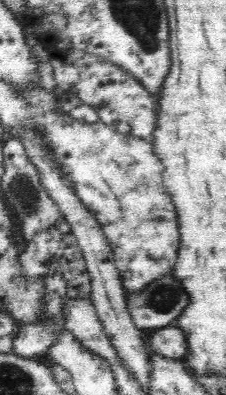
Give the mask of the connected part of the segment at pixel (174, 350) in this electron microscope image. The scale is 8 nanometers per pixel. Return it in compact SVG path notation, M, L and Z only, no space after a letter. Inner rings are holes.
M170 324L150 332L150 345L163 357L183 360L188 352L186 335L178 326Z

